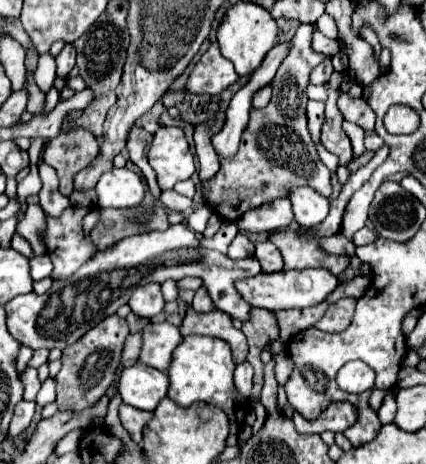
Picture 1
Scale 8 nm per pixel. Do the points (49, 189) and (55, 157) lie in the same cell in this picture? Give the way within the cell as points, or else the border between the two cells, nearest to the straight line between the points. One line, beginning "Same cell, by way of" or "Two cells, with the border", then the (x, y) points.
Two cells, with the border (41, 161), (47, 163), (48, 165), (50, 165), (50, 167), (53, 167), (56, 170), (59, 179), (60, 193), (62, 195), (69, 196)

